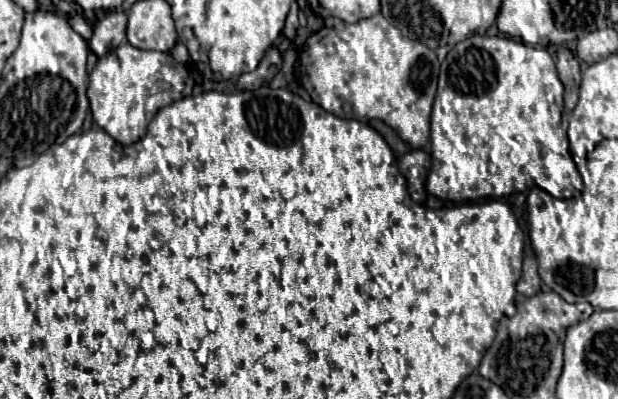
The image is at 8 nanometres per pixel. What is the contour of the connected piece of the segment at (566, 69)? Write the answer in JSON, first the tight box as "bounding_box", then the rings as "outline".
{"bounding_box":[556,47,580,113],"outline":[[[560,47],[556,51],[556,69],[566,89],[564,91],[564,113],[570,113],[572,107],[576,107],[576,95],[580,89],[580,65],[570,49]]]}

